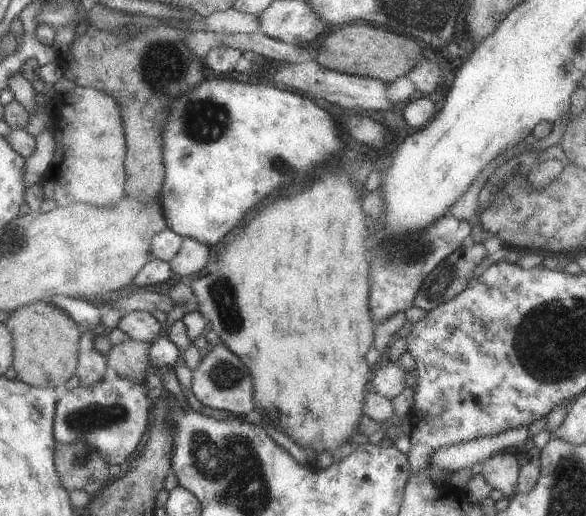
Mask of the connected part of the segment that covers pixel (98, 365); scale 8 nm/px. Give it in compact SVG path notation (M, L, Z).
M84 329L79 345L79 358L76 366L76 377L80 380L80 387L92 387L94 383L102 381L106 373L107 361L94 349L97 332Z

